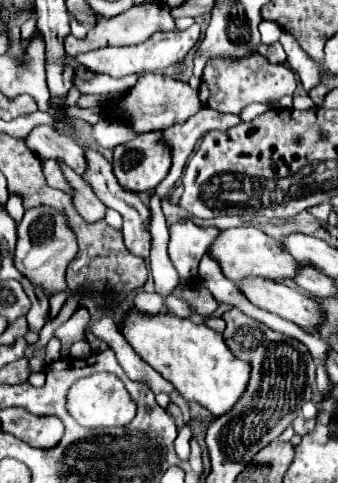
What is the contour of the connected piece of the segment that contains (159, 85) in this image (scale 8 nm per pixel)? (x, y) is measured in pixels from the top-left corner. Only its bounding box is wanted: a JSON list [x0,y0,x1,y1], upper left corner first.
[117,74,203,134]

